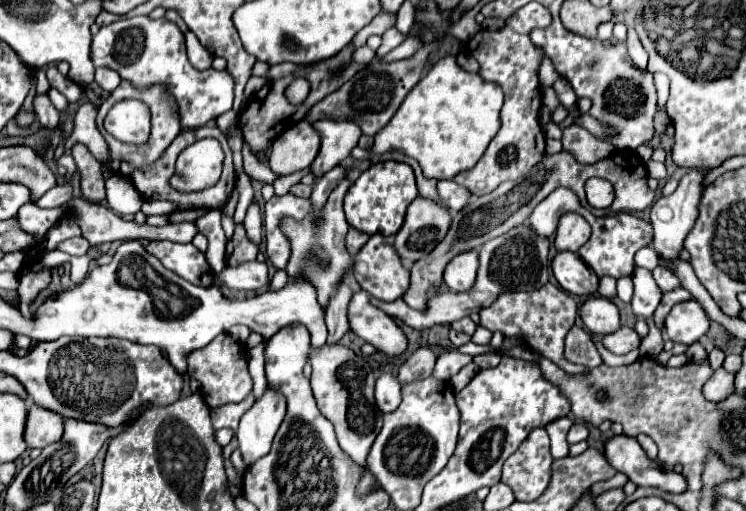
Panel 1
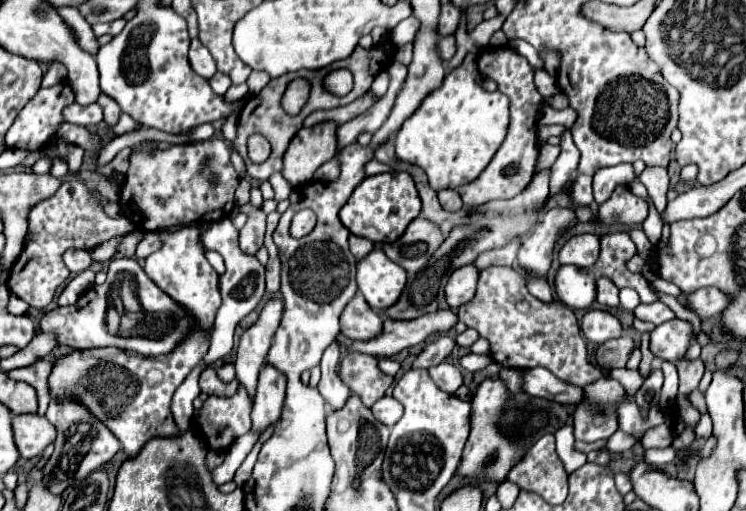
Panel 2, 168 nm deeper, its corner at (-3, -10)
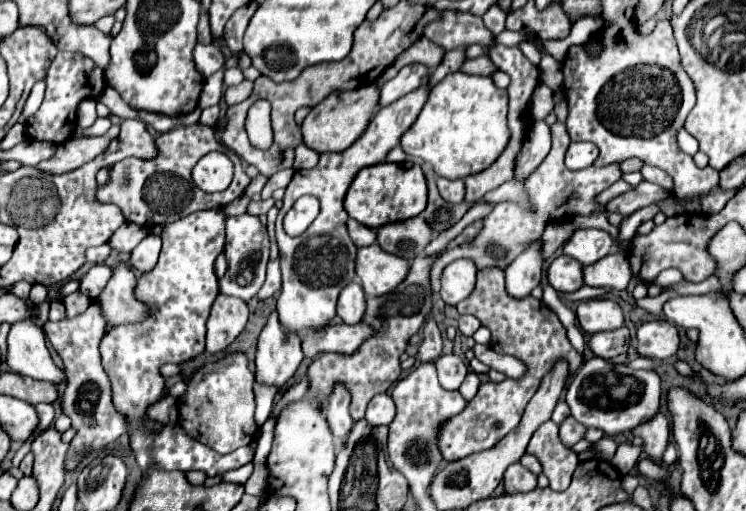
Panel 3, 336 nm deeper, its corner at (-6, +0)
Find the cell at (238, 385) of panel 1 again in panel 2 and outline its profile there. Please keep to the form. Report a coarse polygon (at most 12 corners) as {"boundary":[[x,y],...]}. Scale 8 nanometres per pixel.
{"boundary":[[215,368],[201,374],[199,386],[207,394],[233,394],[237,380],[223,384]]}

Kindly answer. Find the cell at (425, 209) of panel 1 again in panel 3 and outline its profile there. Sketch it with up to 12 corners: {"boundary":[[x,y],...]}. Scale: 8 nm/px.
{"boundary":[[414,216],[376,230],[382,250],[412,260],[434,230]]}

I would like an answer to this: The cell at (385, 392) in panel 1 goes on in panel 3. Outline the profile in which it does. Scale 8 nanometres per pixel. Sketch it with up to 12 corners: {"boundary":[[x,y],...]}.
{"boundary":[[390,394],[370,400],[366,420],[370,424],[390,424],[396,404]]}

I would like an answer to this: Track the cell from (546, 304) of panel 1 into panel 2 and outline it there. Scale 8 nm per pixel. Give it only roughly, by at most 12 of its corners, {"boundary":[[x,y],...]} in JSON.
{"boundary":[[513,268],[481,270],[457,310],[499,366],[601,374],[571,308],[543,304]]}

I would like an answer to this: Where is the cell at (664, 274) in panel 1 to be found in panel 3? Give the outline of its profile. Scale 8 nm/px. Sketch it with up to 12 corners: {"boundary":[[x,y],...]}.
{"boundary":[[662,270],[654,286],[676,286],[684,278],[678,270]]}

